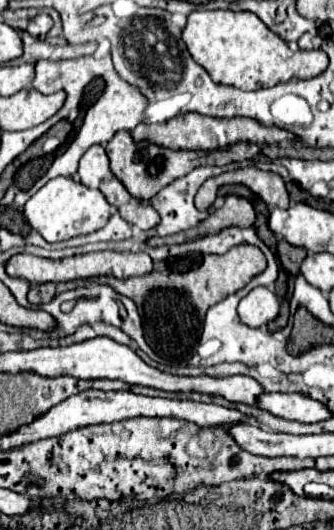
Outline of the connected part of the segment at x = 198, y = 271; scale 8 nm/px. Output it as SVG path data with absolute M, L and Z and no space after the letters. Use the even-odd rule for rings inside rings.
M236 245L222 255L198 255L198 257L174 257L154 263L154 269L142 277L96 277L96 283L106 283L118 293L134 299L144 323L144 335L148 345L170 363L184 363L196 351L196 339L200 339L202 323L208 307L224 297L242 289L254 275L266 269L264 253L254 245Z

